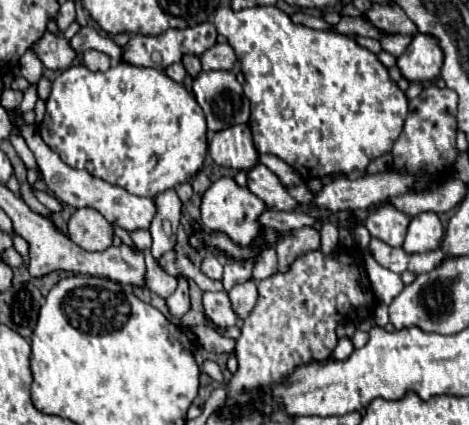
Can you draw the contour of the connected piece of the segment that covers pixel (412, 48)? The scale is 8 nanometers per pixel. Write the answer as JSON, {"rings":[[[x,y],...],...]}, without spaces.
{"rings":[[[415,34],[405,54],[397,58],[397,66],[403,78],[407,78],[411,84],[433,82],[441,72],[441,62],[443,52],[439,50],[437,42],[433,38],[427,38],[425,34]]]}

